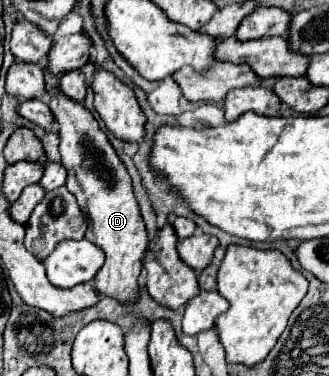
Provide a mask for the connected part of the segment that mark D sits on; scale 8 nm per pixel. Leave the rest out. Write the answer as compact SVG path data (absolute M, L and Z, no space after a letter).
M47 75L47 93L51 97L49 107L59 123L59 151L63 157L61 163L69 171L65 187L77 197L85 215L91 219L85 239L101 247L105 253L105 263L95 277L95 289L99 293L129 303L137 297L141 257L147 249L147 231L139 213L137 199L133 195L131 177L123 161L117 157L107 135L101 131L93 113L81 103L73 103L73 99L57 91L59 79L61 75L57 75L57 79L53 79L53 75Z

